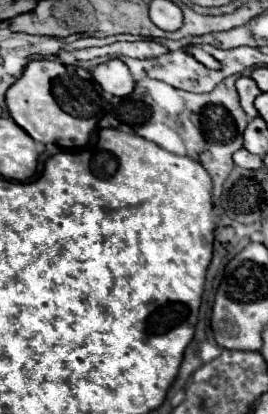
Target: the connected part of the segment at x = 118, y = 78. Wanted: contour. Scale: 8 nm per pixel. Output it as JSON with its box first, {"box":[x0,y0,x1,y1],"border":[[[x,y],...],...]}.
{"box":[94,58,134,98],"border":[[[118,58],[98,64],[94,70],[94,78],[102,86],[102,90],[106,90],[114,96],[120,96],[120,98],[130,96],[134,90],[134,78],[132,78],[128,66]]]}

